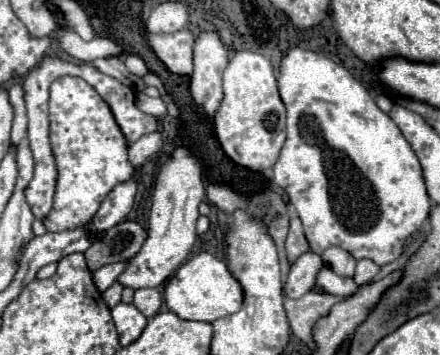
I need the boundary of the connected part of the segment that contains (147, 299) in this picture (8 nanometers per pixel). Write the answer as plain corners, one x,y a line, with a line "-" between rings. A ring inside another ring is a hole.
142,288
134,292
134,306
146,316
152,318
162,308
162,294
156,288

